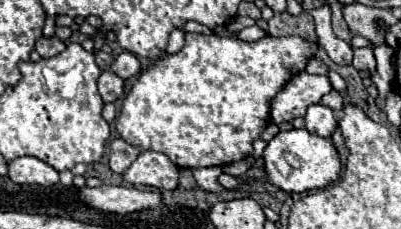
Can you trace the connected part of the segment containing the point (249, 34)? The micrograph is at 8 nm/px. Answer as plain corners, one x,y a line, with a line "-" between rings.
251,26
251,28
243,28
237,36
241,38
241,40
247,40
247,42
253,42
253,40
259,40
259,38
263,38
267,32
265,30
261,30
259,26

